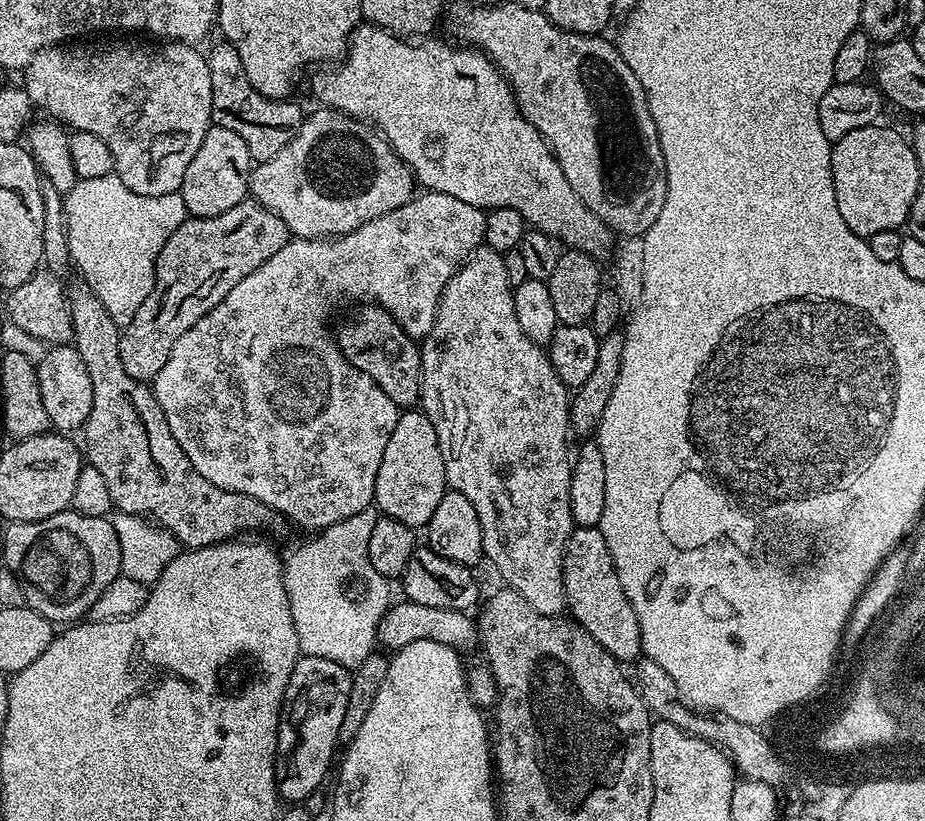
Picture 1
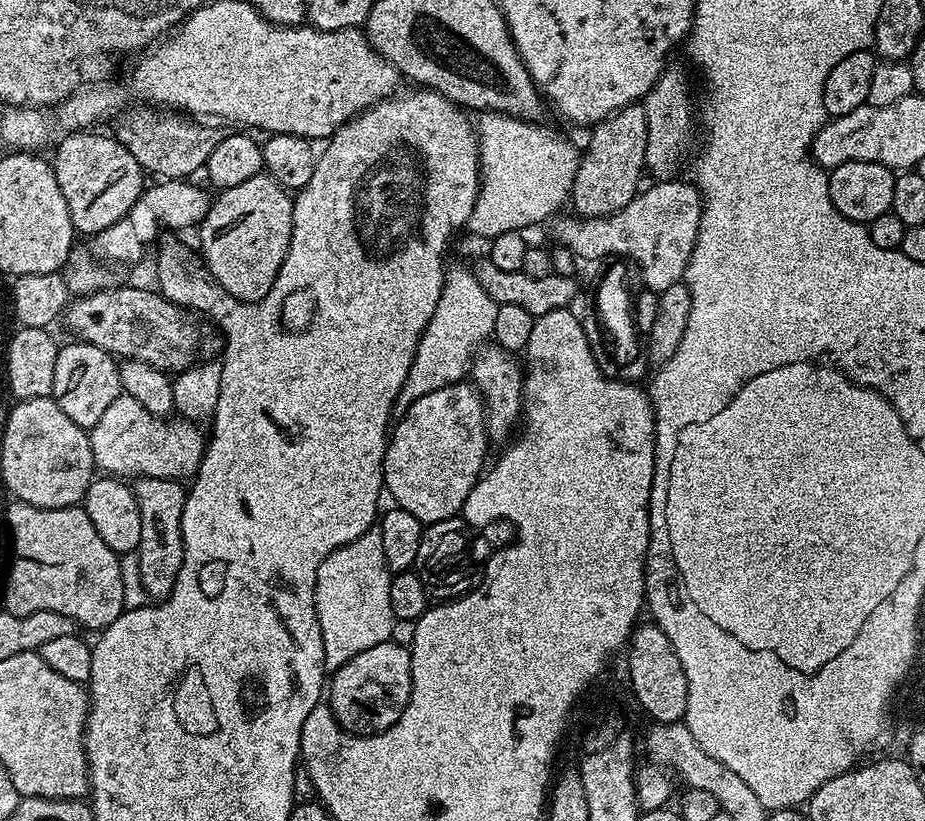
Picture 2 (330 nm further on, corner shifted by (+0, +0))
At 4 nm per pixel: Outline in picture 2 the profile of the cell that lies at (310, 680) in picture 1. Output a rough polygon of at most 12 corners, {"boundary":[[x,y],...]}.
{"boundary":[[393,640],[331,673],[346,732],[384,732],[406,710],[412,653]]}

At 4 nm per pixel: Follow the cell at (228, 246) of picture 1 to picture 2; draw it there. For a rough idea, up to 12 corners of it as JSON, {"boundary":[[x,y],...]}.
{"boundary":[[273,176],[223,189],[198,252],[235,300],[270,294],[294,227]]}

